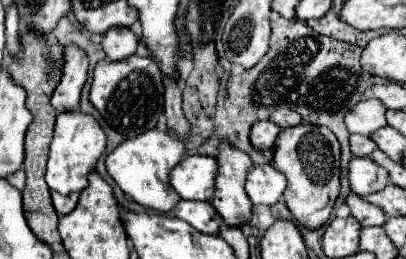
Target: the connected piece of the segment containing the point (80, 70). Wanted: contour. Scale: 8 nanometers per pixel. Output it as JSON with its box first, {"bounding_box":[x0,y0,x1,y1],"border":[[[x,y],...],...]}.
{"bounding_box":[51,45,89,111],"border":[[[65,45],[63,53],[65,53],[63,77],[53,91],[51,103],[57,111],[71,111],[71,109],[79,107],[81,89],[87,81],[89,59],[87,59],[87,53],[77,45]]]}

